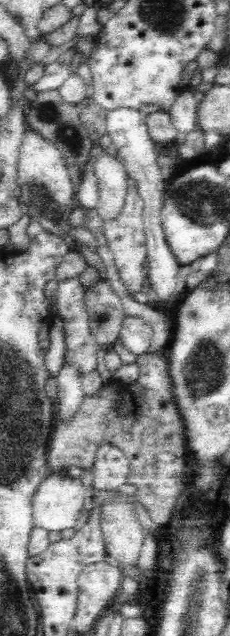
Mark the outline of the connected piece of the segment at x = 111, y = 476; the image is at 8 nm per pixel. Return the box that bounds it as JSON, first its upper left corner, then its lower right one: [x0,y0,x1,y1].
[92,442,130,490]

